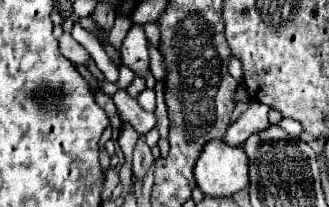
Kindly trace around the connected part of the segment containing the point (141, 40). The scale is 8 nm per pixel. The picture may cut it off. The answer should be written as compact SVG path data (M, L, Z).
M133 24L133 28L127 32L123 44L121 44L121 58L123 64L129 66L133 72L143 74L147 80L147 86L155 86L155 78L149 74L149 52L147 52L147 36L139 24Z

